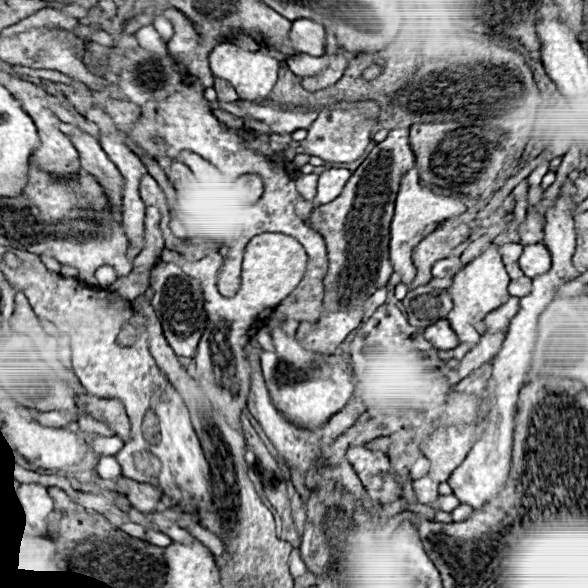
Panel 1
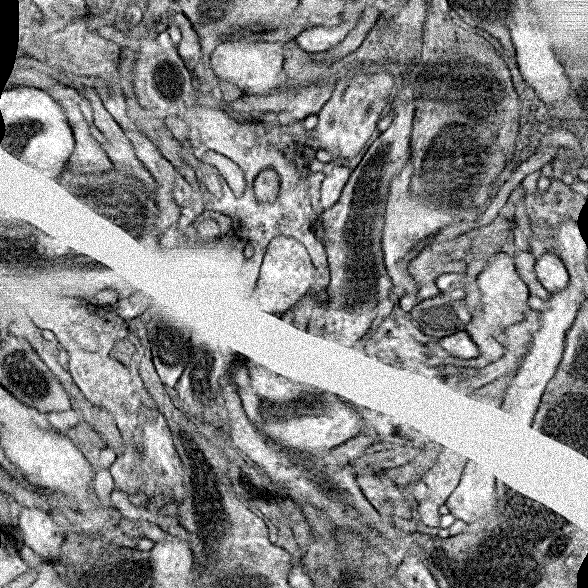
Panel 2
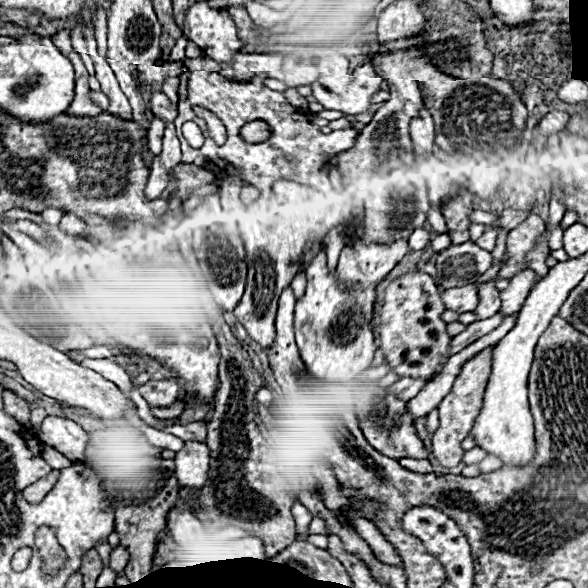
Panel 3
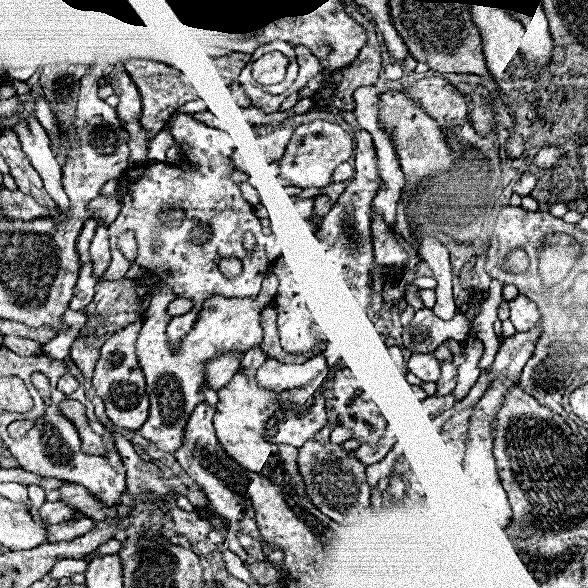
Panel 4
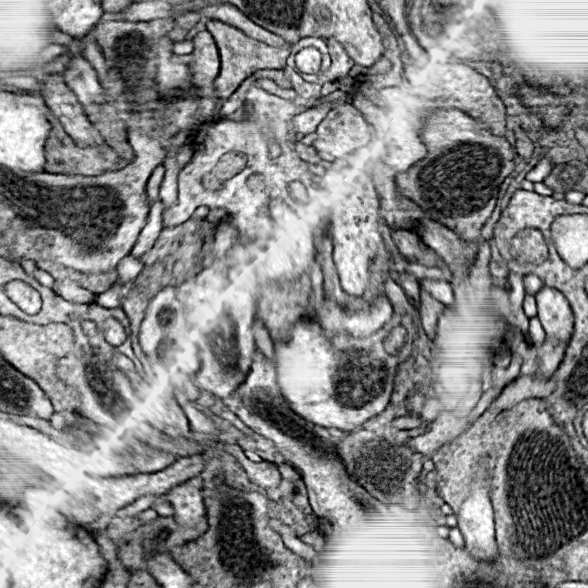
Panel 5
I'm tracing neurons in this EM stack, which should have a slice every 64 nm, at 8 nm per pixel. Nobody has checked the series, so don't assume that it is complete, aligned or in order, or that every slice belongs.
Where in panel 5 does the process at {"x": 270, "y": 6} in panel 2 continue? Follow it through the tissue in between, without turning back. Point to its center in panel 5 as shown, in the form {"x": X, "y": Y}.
{"x": 240, "y": 56}

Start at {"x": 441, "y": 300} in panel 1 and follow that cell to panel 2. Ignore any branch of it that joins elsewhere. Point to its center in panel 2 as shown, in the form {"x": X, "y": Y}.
{"x": 440, "y": 316}

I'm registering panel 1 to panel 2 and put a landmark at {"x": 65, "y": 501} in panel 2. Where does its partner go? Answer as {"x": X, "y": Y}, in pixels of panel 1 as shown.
{"x": 66, "y": 480}

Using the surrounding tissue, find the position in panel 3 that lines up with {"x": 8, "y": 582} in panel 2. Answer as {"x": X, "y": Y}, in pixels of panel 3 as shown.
{"x": 31, "y": 482}

